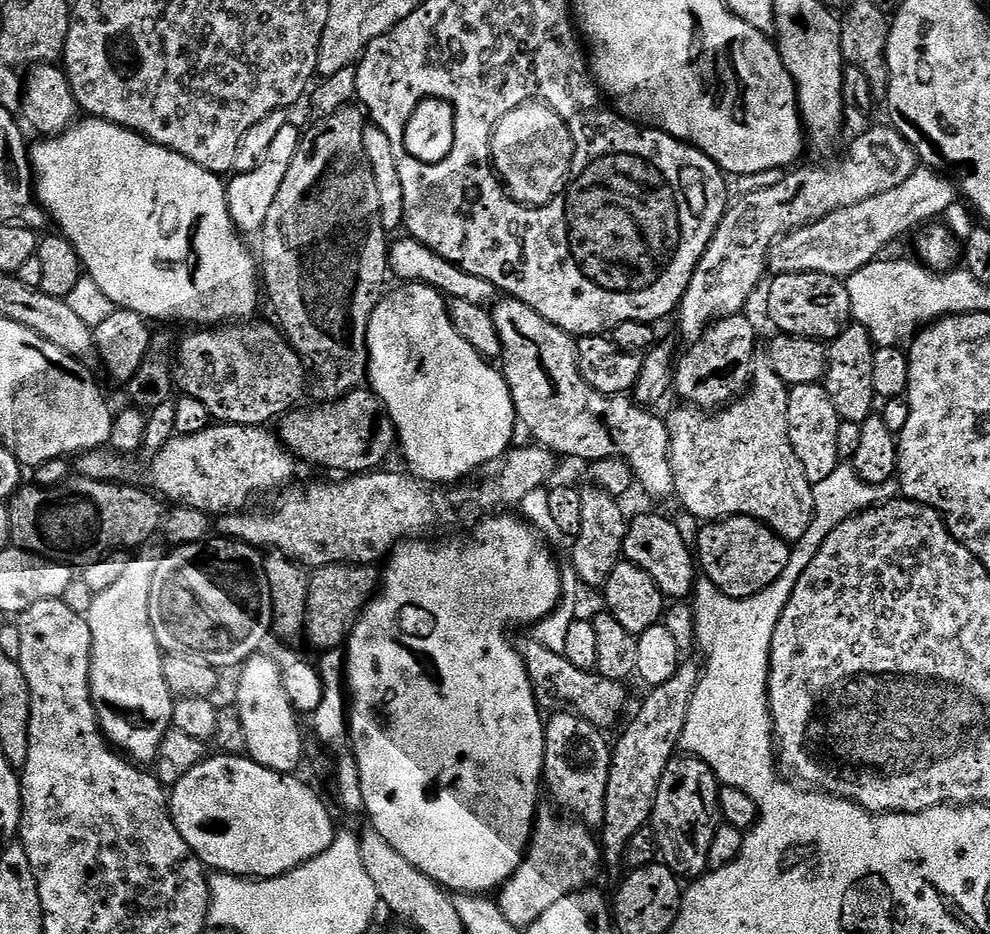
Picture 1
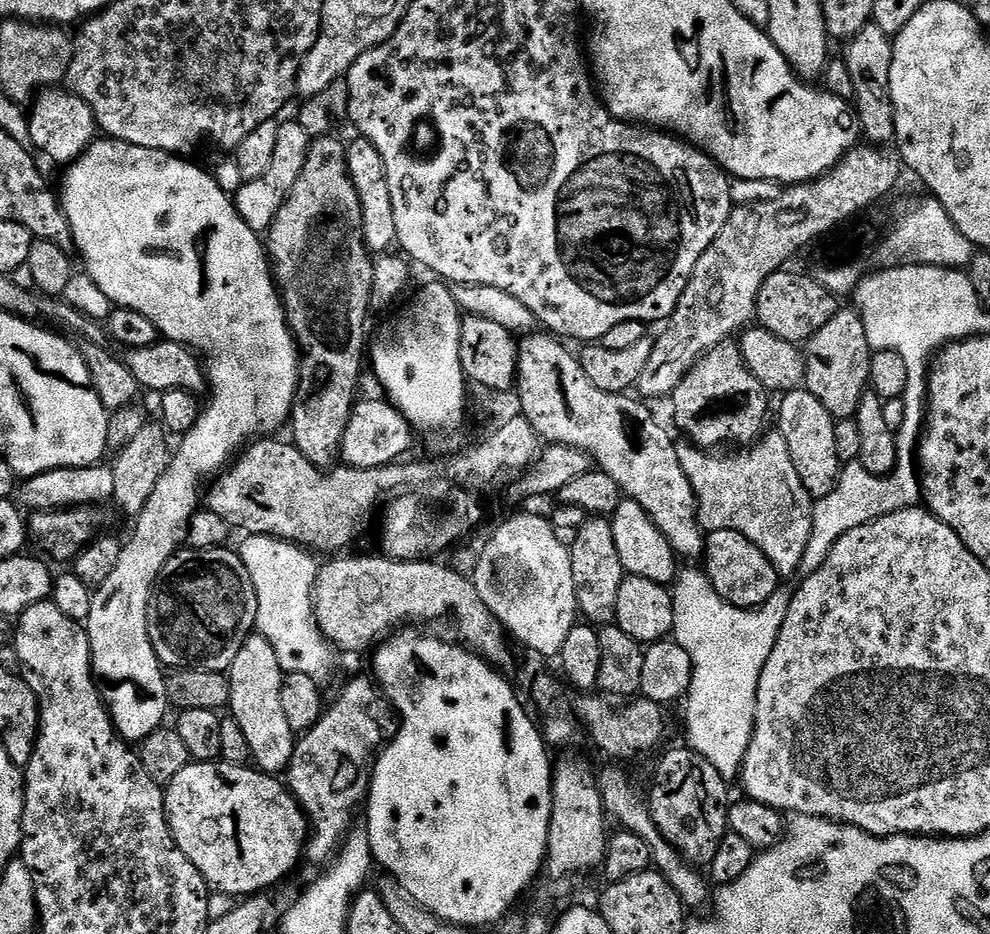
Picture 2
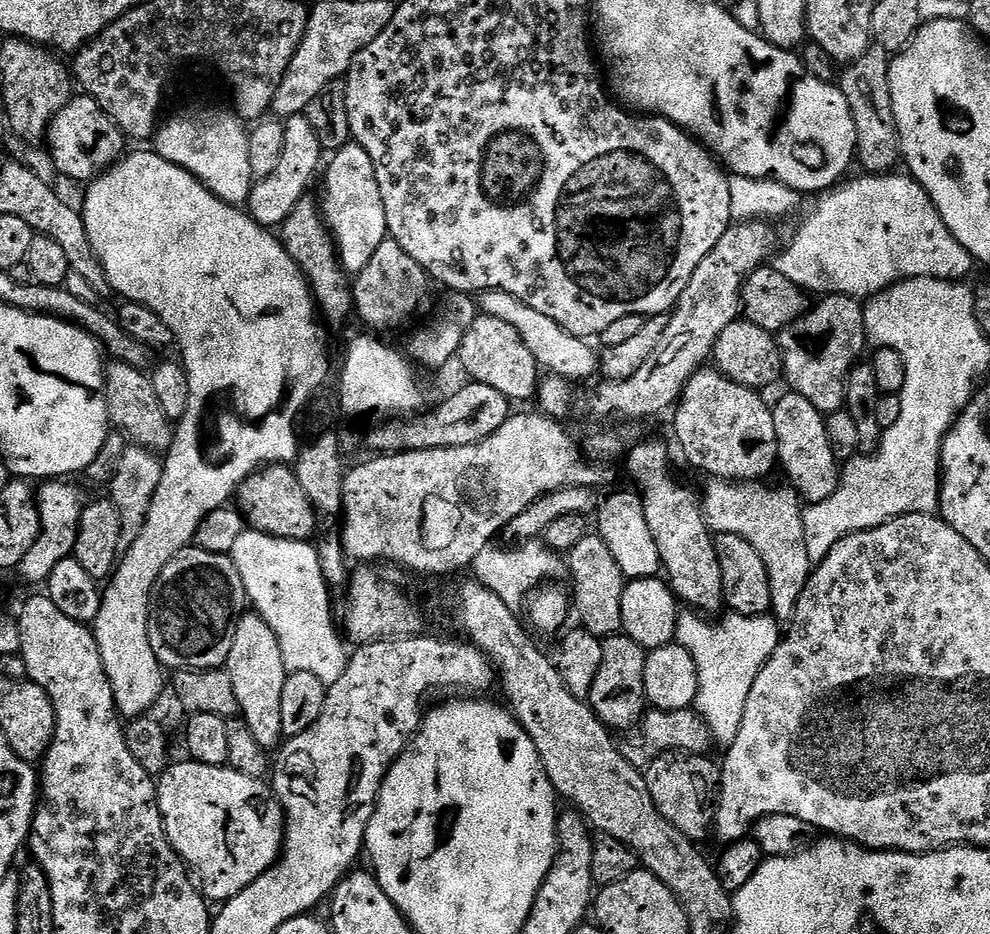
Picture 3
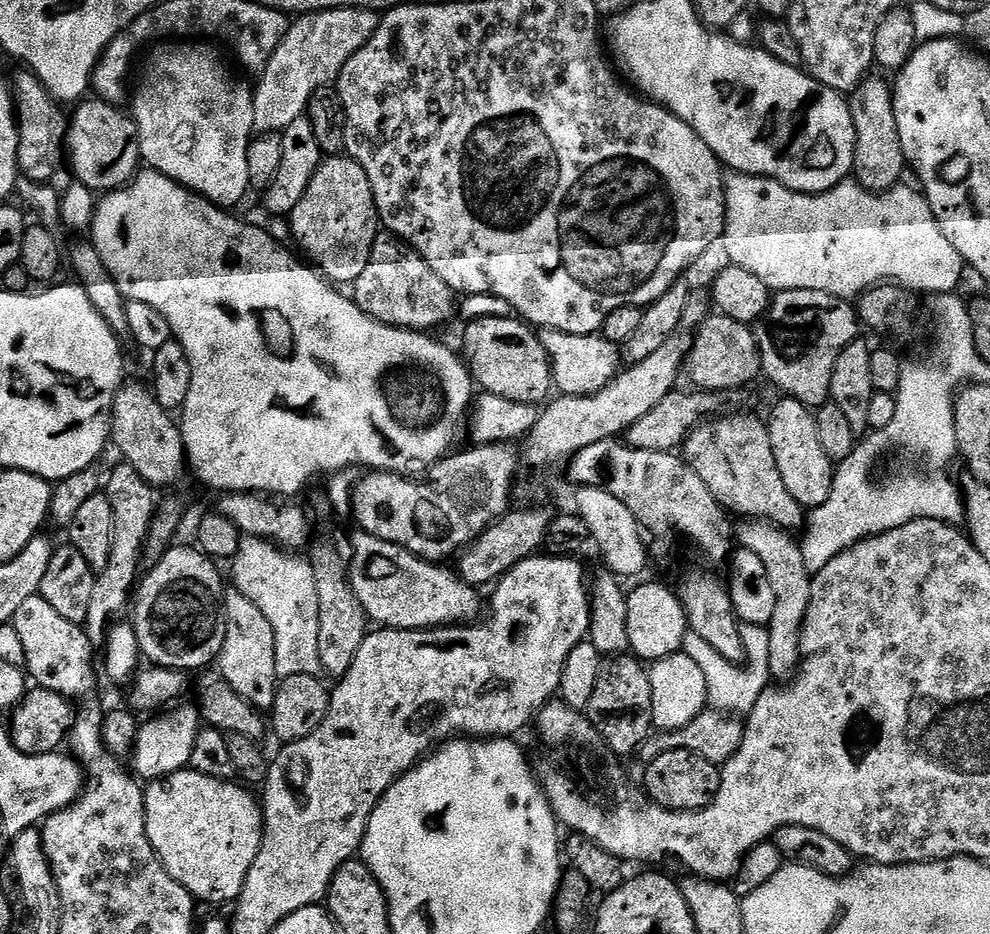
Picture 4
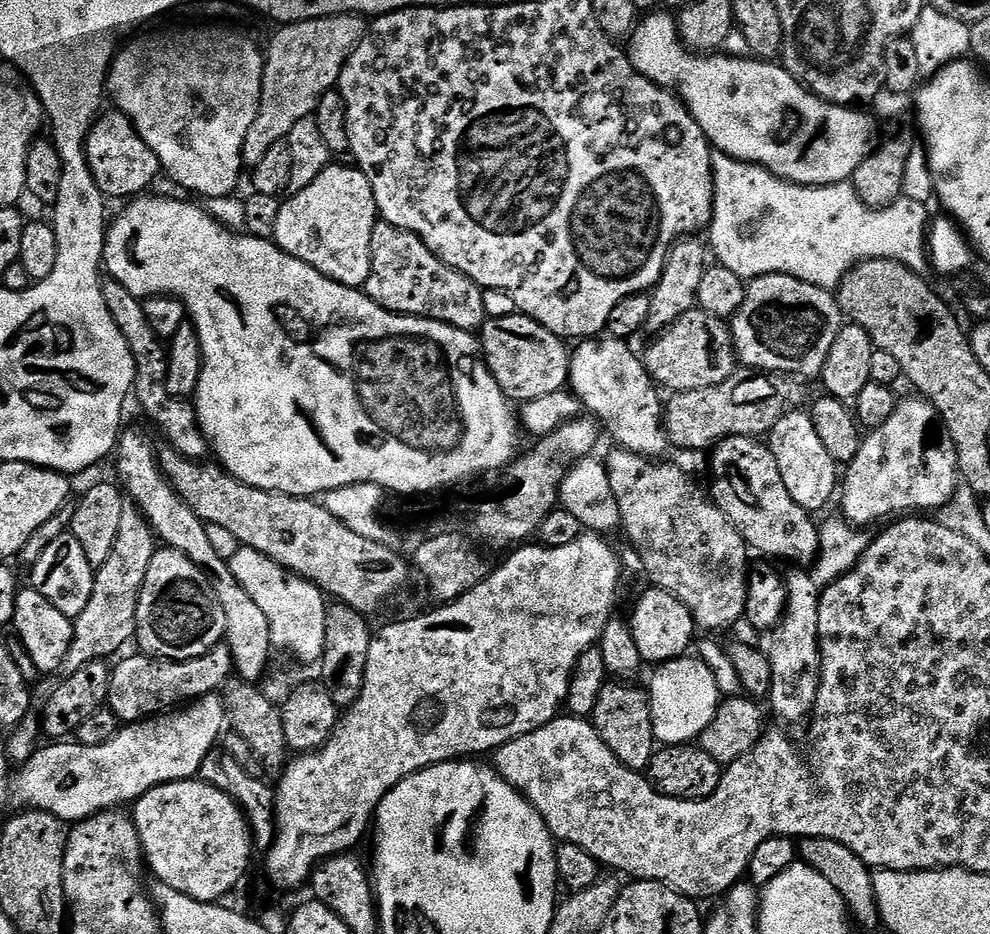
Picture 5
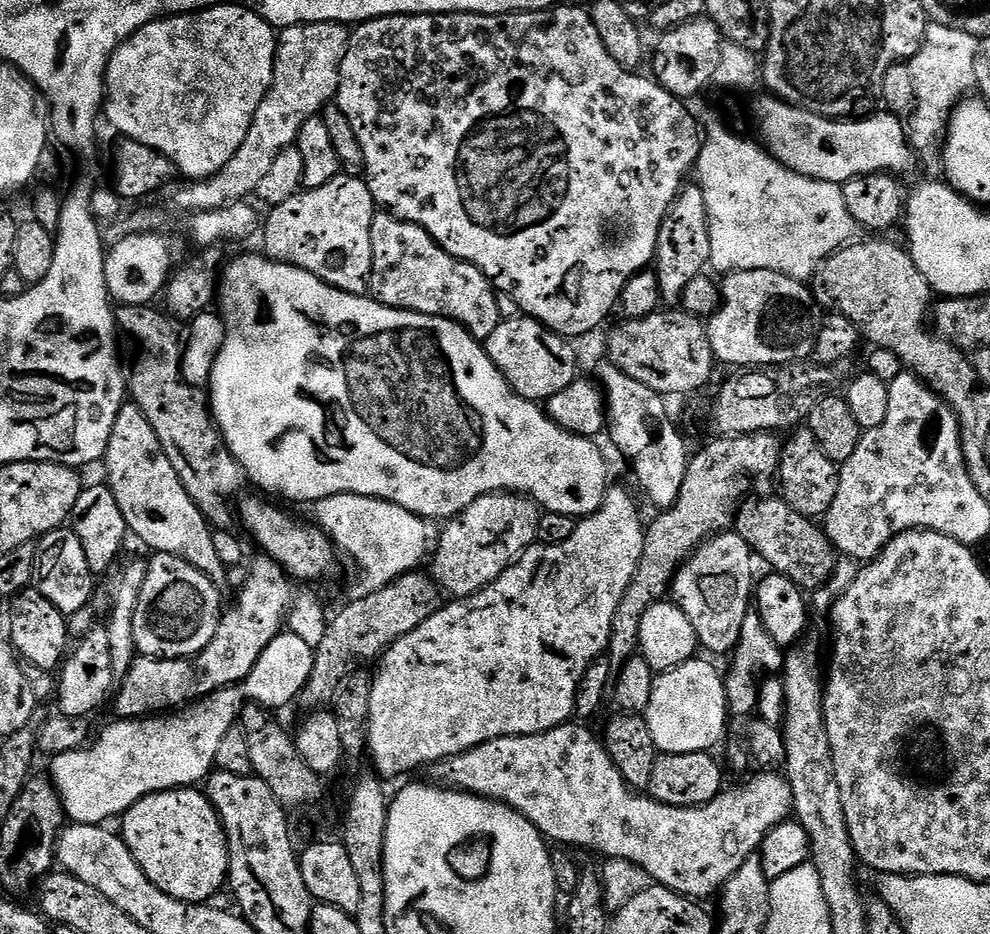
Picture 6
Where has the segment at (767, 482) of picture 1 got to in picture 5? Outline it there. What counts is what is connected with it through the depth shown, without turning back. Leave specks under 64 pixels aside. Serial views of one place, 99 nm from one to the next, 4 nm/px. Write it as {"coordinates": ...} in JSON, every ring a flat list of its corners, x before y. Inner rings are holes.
{"coordinates":[[796,566,784,576,788,601,780,627,771,633,772,645,766,651,770,662,770,694,767,703,772,703,772,712,784,724,800,724,812,715,812,708,820,689,820,635,818,634,818,606,821,589,811,571]]}

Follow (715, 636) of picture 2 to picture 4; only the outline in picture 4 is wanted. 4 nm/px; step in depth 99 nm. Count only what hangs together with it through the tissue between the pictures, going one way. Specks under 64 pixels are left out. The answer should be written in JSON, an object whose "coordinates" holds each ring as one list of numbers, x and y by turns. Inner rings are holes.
{"coordinates":[[745,624,742,627,742,642,746,646,748,659,741,666,730,662,710,646,710,642,705,642,702,638,694,635,687,635,684,638,683,655,694,658,698,666,702,666,702,674,706,674,706,684,708,686,708,702,711,707,733,714,747,714,754,710,754,702,768,687,770,687,770,638,767,627,763,624]]}

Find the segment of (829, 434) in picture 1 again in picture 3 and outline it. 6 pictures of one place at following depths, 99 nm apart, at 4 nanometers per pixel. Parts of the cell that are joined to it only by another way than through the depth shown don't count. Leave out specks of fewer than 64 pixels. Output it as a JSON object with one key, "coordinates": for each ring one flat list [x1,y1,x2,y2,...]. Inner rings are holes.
{"coordinates":[[789,391,787,395,771,405,774,434,778,434,778,464,782,472,784,468,785,474,792,479,789,480,791,487,796,489,801,501,817,504,840,488,842,464,834,458,834,450,830,450,830,438,826,438,824,425,825,413,797,392]]}

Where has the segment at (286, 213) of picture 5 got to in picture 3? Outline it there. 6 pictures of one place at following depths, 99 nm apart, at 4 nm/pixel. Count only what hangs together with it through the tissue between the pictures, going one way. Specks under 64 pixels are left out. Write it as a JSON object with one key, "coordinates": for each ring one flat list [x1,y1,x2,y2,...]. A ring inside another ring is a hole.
{"coordinates":[[350,142,342,146,337,152,331,153,329,160,332,161,326,164,322,172,322,215,336,242,340,265,345,272,355,274,364,269,366,262,370,262,374,250,378,250,378,246,389,239,386,206,382,206,382,190,378,190,378,174,374,174,374,162,370,162,370,154,366,154,360,144]]}

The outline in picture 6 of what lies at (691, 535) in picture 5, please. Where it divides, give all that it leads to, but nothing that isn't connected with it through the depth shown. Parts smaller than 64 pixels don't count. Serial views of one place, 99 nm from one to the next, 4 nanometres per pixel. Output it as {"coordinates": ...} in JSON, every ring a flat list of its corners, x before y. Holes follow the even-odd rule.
{"coordinates":[[734,530,719,533,705,540,690,559,676,571,670,589,671,603,678,605,682,614,690,618,694,626,696,643,713,657,735,652,742,634,742,622,746,622,750,605,754,600,754,576,752,580,752,548]]}

